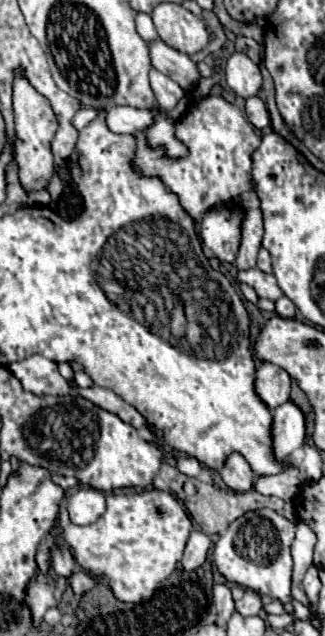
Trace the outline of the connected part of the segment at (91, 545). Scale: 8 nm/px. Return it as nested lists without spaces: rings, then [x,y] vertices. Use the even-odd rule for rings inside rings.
[[[158,489],[106,495],[106,513],[86,527],[74,525],[66,507],[60,505],[58,525],[78,565],[92,577],[104,577],[112,593],[130,603],[150,599],[158,583],[170,577],[194,529],[182,503],[172,493]]]

